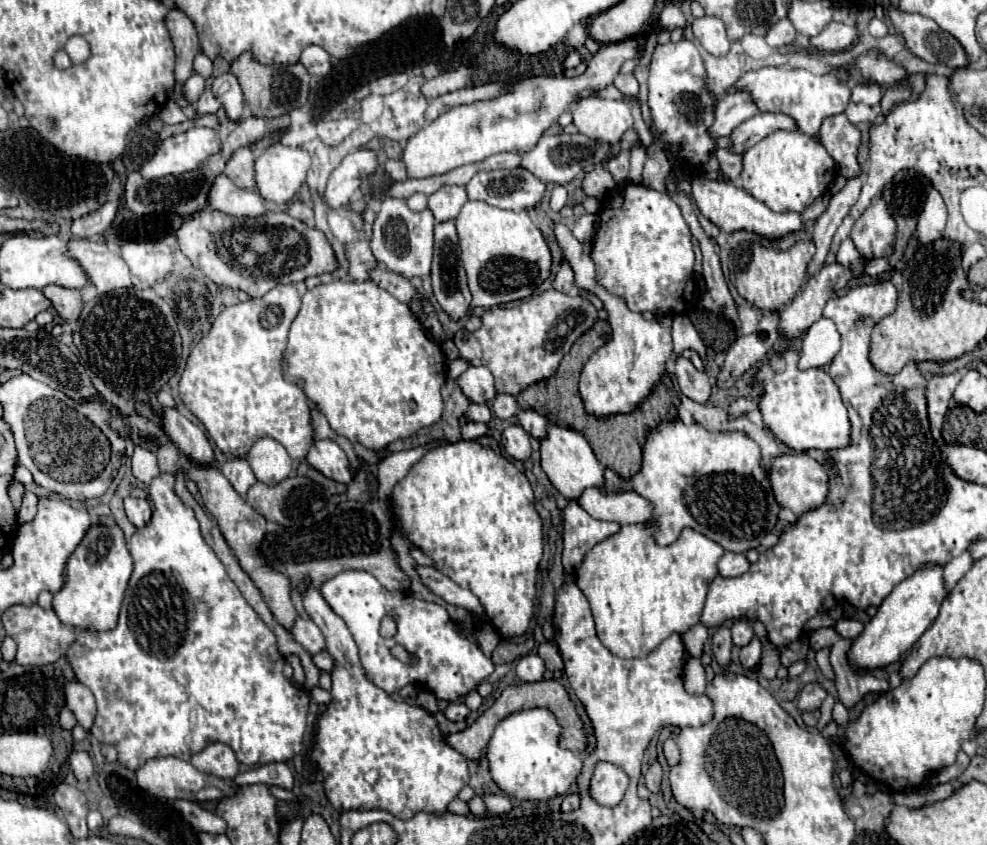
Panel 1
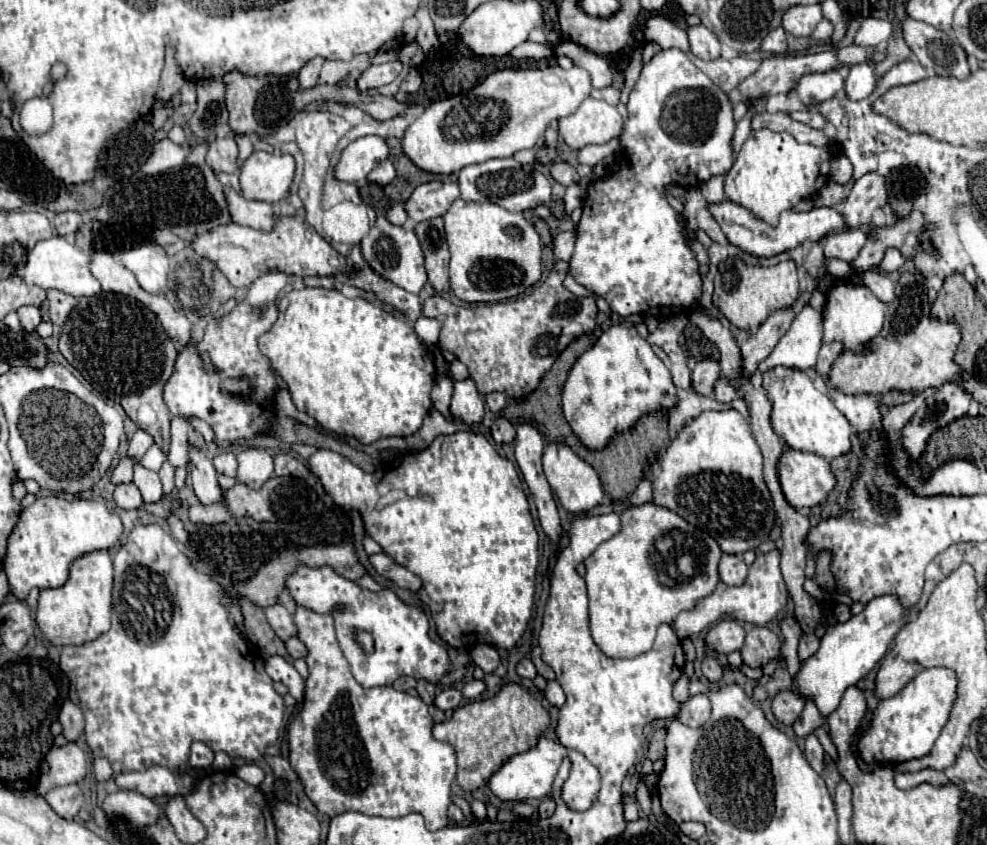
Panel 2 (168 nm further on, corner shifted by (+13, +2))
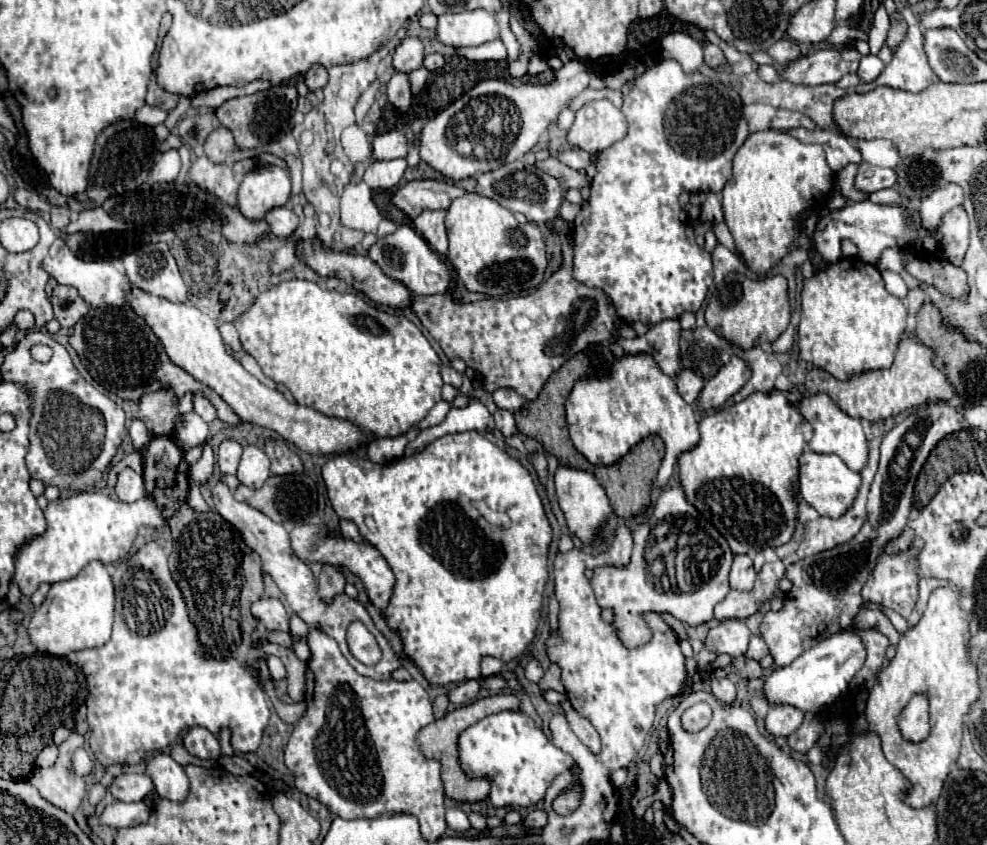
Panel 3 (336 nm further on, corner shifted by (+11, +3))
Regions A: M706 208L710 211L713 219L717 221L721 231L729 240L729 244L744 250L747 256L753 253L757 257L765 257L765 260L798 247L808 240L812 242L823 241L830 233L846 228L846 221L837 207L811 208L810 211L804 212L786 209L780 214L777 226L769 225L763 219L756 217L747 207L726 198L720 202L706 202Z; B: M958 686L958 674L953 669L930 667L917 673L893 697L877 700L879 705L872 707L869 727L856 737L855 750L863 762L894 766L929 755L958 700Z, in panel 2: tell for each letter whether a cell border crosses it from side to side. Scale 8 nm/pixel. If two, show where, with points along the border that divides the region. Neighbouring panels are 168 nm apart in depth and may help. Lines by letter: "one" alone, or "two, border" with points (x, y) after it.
A: one
B: one

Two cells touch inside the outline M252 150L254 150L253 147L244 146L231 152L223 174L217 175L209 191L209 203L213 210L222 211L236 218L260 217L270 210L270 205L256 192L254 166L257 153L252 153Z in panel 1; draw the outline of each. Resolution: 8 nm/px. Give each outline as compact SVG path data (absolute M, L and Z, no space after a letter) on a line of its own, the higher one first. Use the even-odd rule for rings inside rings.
M240 147L231 152L225 164L223 175L243 189L256 189L254 174L255 158L257 153L252 153L253 147Z
M217 175L209 191L209 203L213 210L222 211L236 218L260 217L270 210L270 205L257 194L256 189L248 190L235 185L228 176Z

